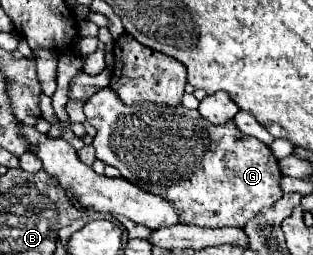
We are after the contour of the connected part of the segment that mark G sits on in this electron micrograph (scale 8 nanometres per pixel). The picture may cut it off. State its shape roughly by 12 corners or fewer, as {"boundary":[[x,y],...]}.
{"boundary":[[85,103],[95,157],[185,225],[281,199],[265,143],[183,105]]}

